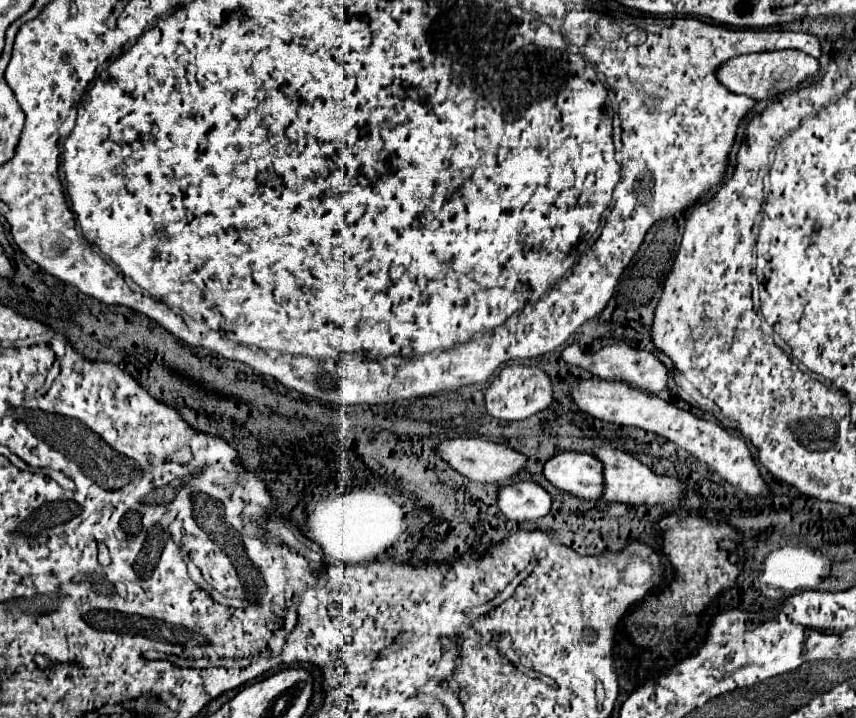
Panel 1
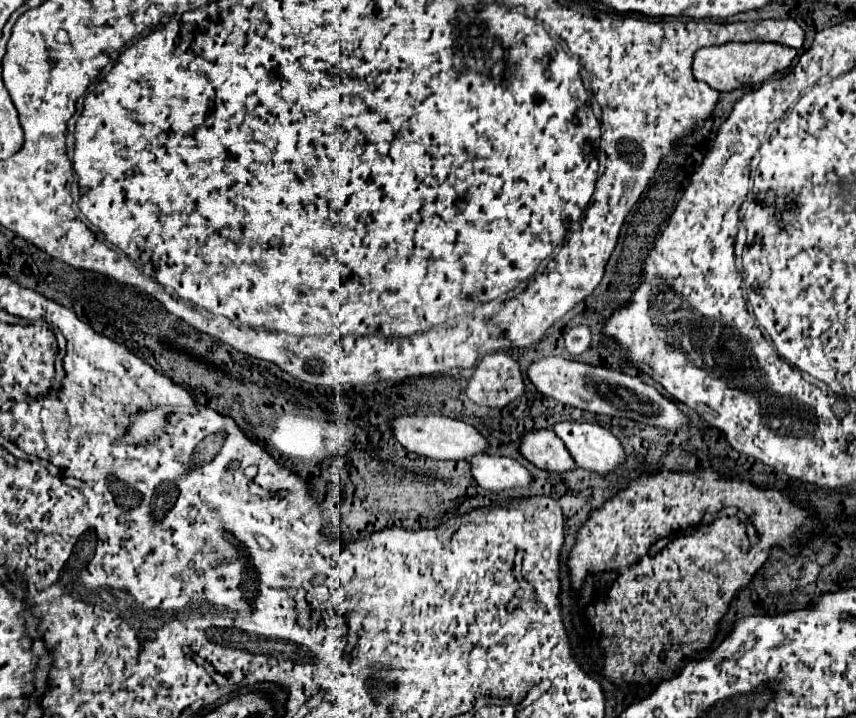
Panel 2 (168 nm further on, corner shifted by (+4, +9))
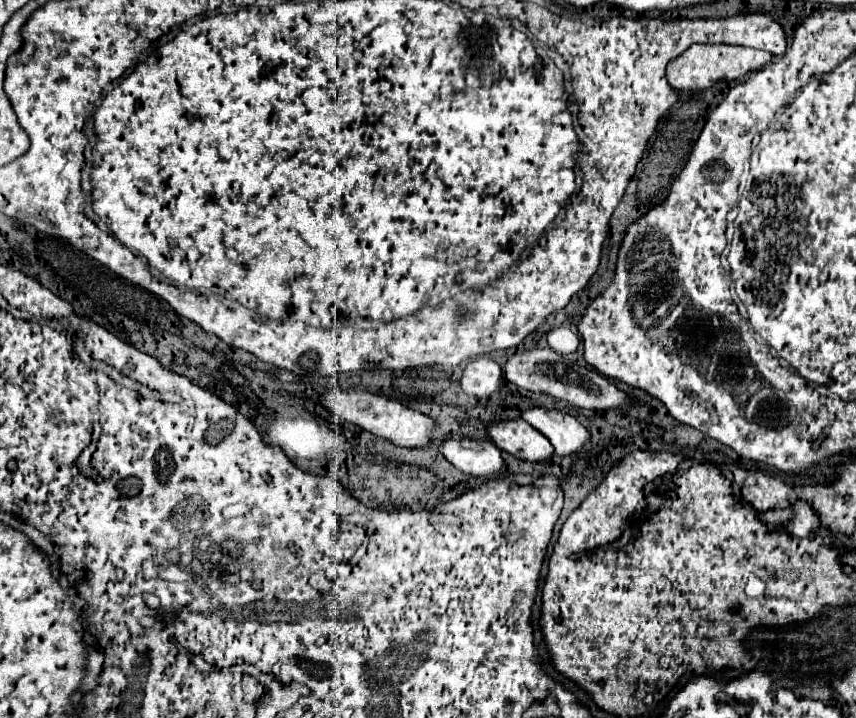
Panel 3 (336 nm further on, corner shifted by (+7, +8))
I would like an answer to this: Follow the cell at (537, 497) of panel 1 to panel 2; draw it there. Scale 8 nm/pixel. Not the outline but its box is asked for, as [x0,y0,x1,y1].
[469,454,533,492]

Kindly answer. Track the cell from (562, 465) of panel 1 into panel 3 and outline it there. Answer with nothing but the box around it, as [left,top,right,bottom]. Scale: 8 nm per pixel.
[488,419,554,463]

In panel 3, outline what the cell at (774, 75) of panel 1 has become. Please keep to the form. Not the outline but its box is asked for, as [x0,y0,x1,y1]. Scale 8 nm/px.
[666,45,774,89]

